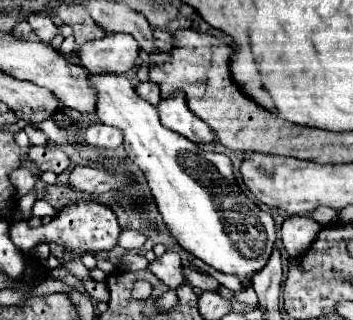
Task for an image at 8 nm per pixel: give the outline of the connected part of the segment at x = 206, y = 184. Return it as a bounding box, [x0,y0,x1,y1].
[87,70,275,280]

